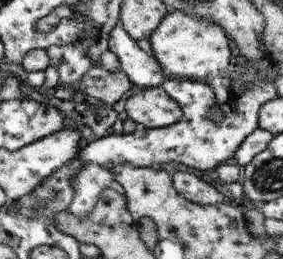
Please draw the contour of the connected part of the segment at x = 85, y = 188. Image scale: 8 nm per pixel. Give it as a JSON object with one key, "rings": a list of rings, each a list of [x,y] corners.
{"rings":[[[98,163],[83,165],[75,177],[71,177],[71,186],[75,191],[70,213],[74,216],[86,218],[93,214],[94,207],[104,190],[114,190],[125,195],[125,188],[114,179],[108,166]]]}

